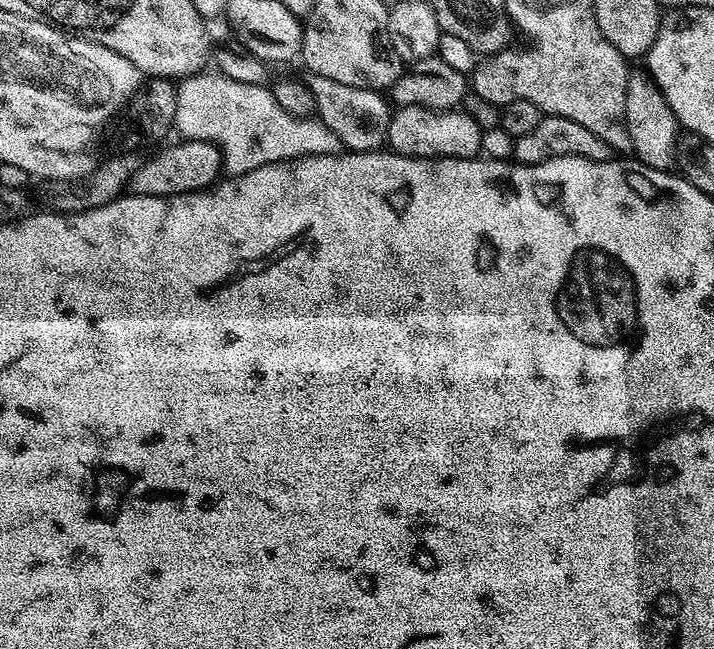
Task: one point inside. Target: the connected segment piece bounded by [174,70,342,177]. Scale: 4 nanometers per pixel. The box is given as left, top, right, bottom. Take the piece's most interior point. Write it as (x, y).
(251, 130)

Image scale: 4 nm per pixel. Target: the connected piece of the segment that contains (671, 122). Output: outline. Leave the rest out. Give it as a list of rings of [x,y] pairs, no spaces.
[[[633,71],[628,77],[626,90],[626,110],[624,125],[630,134],[631,155],[640,163],[663,172],[675,169],[678,164],[678,145],[681,143],[682,129],[676,115],[660,93],[660,88],[652,81],[647,71]]]

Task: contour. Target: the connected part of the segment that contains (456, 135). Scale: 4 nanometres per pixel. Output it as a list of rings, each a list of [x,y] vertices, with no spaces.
[[[422,106],[397,107],[388,123],[387,147],[399,156],[413,156],[423,160],[462,158],[470,160],[481,155],[482,134],[478,123],[463,110],[435,112]]]

